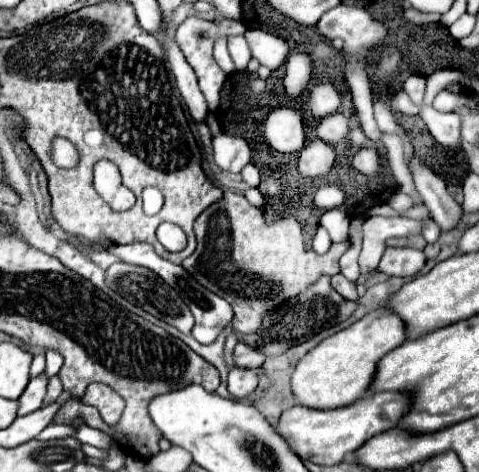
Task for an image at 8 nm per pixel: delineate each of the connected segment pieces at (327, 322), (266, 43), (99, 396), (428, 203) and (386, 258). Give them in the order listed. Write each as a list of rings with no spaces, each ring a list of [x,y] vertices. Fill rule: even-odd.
[[[319,277],[319,281],[311,283],[303,293],[299,293],[297,297],[289,299],[287,303],[279,305],[273,311],[267,311],[263,315],[263,323],[261,329],[257,333],[251,335],[243,335],[237,333],[237,339],[251,345],[253,349],[261,351],[265,357],[277,357],[281,353],[285,353],[289,347],[299,345],[303,341],[307,341],[309,337],[317,335],[319,331],[333,327],[337,323],[343,323],[345,319],[351,317],[351,313],[357,309],[355,301],[347,301],[343,299],[333,287],[331,287],[331,277]]]
[[[249,29],[245,33],[245,39],[251,47],[251,55],[265,67],[269,67],[271,71],[275,71],[285,59],[287,59],[287,53],[289,53],[289,47],[283,39],[267,33],[267,31],[261,31],[261,29]]]
[[[91,383],[81,399],[83,405],[97,405],[99,413],[103,421],[107,421],[107,425],[115,425],[123,413],[123,405],[125,401],[107,385],[101,383]]]
[[[417,157],[411,159],[411,173],[413,173],[415,187],[425,203],[425,207],[429,209],[431,217],[443,231],[453,229],[459,223],[459,217],[463,213],[461,205],[455,203],[455,199],[447,193],[445,181],[437,173],[433,173],[433,169],[429,169],[421,161],[419,161],[419,165],[415,165],[415,161],[417,161]]]
[[[387,247],[377,269],[385,275],[413,277],[421,271],[425,261],[427,257],[423,251],[409,249],[409,247]]]

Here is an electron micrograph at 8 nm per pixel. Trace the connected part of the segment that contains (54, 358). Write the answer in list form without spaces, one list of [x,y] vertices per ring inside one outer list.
[[[47,349],[47,367],[45,367],[45,373],[49,377],[53,377],[53,375],[59,373],[61,365],[63,365],[63,357],[55,349]]]

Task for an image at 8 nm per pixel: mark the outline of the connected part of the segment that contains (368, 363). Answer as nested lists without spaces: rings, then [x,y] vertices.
[[[381,307],[367,313],[351,327],[321,341],[297,363],[291,377],[297,403],[313,409],[335,409],[341,405],[351,405],[351,401],[357,401],[357,397],[361,399],[369,391],[379,359],[399,347],[403,341],[405,323],[391,309]]]

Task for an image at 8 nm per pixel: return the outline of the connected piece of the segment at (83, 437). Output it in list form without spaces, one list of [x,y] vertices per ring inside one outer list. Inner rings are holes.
[[[87,425],[83,427],[77,427],[77,435],[75,435],[81,443],[87,443],[87,445],[93,445],[93,447],[101,447],[101,437],[107,441],[107,435],[101,435],[99,429],[91,429]]]

